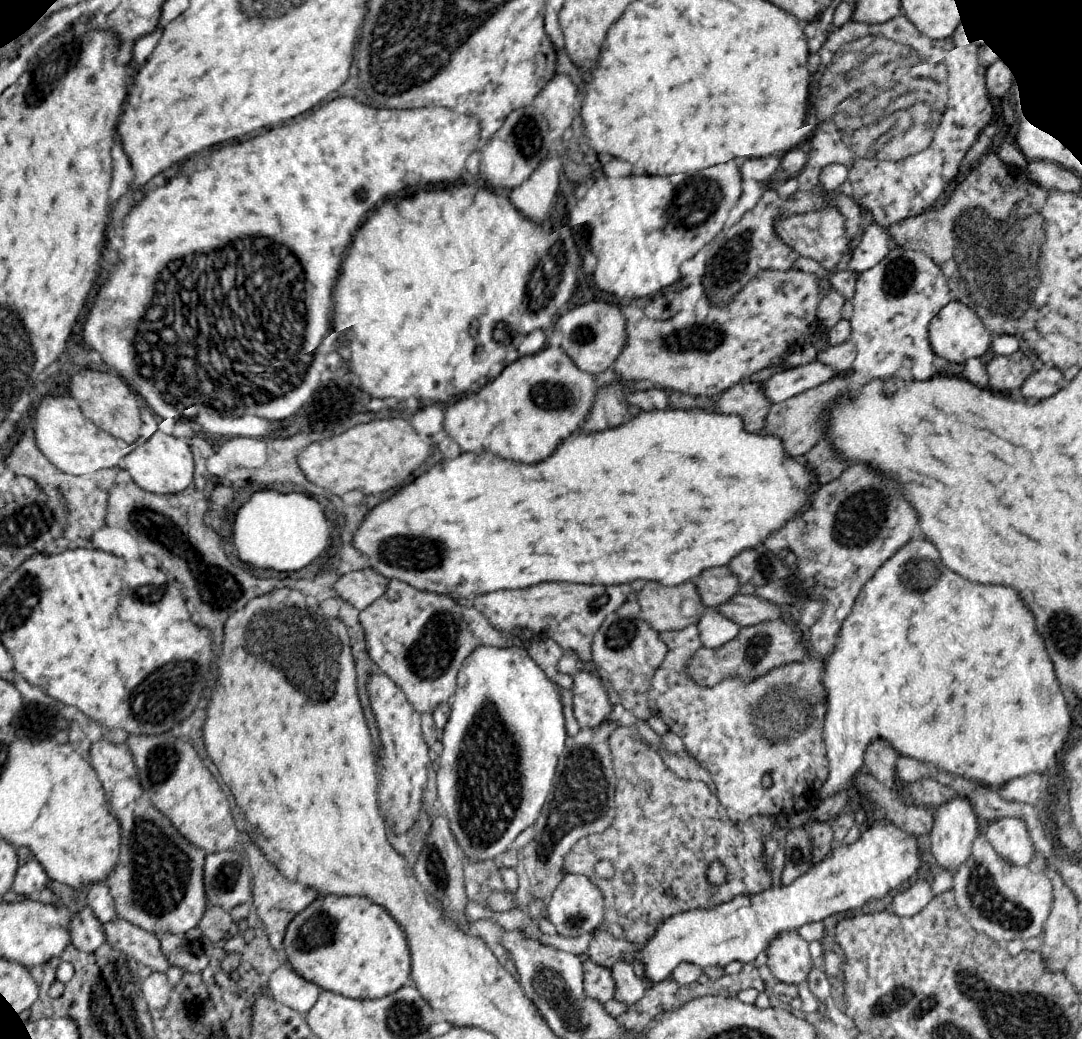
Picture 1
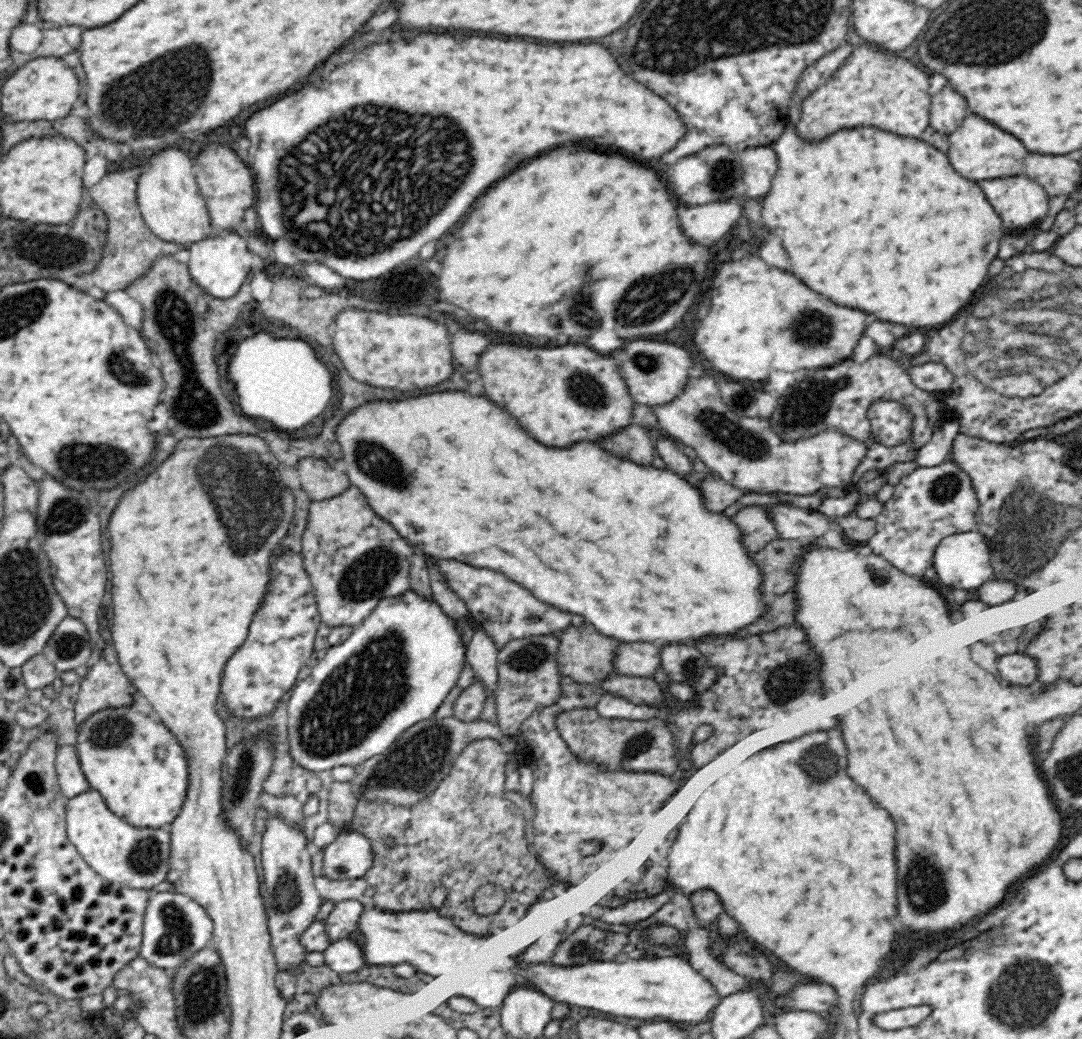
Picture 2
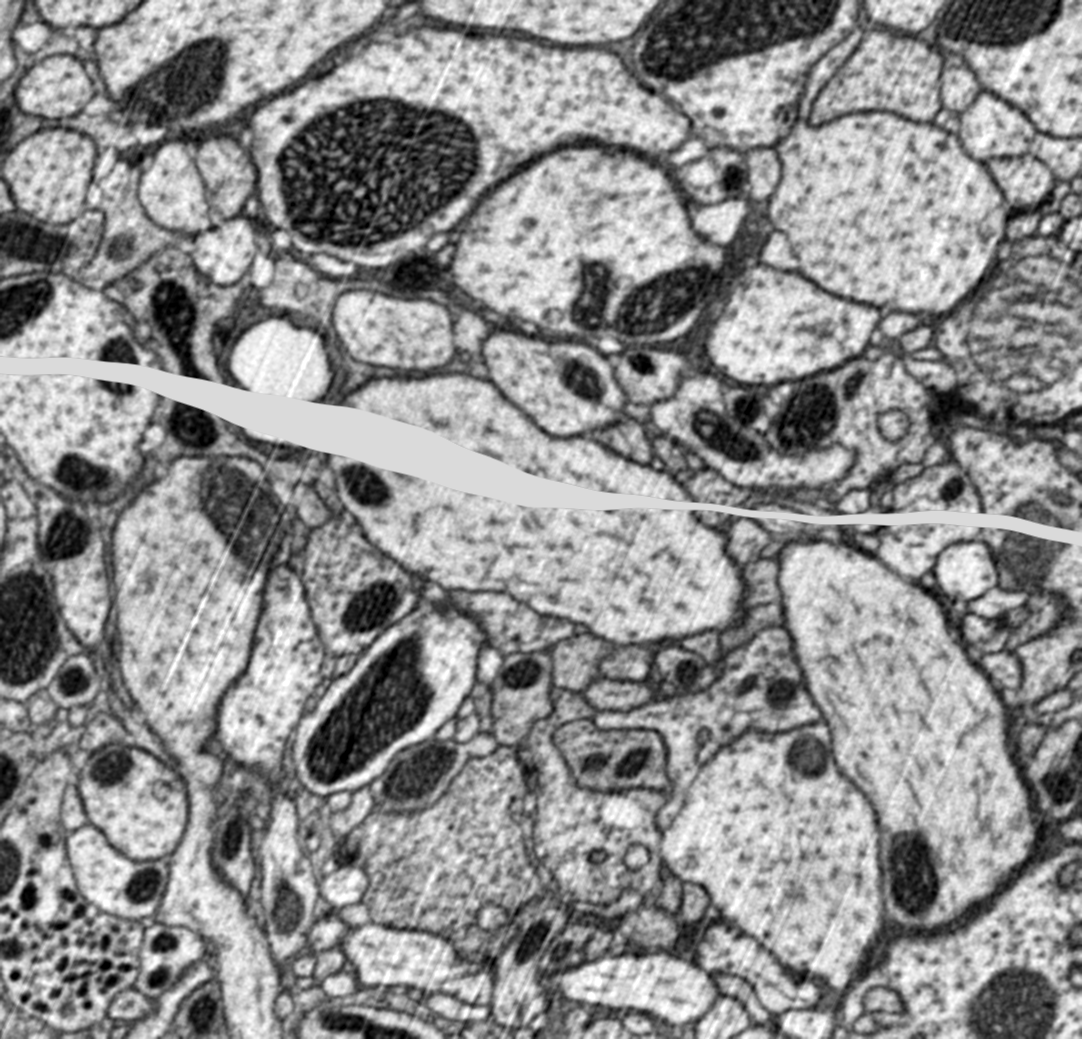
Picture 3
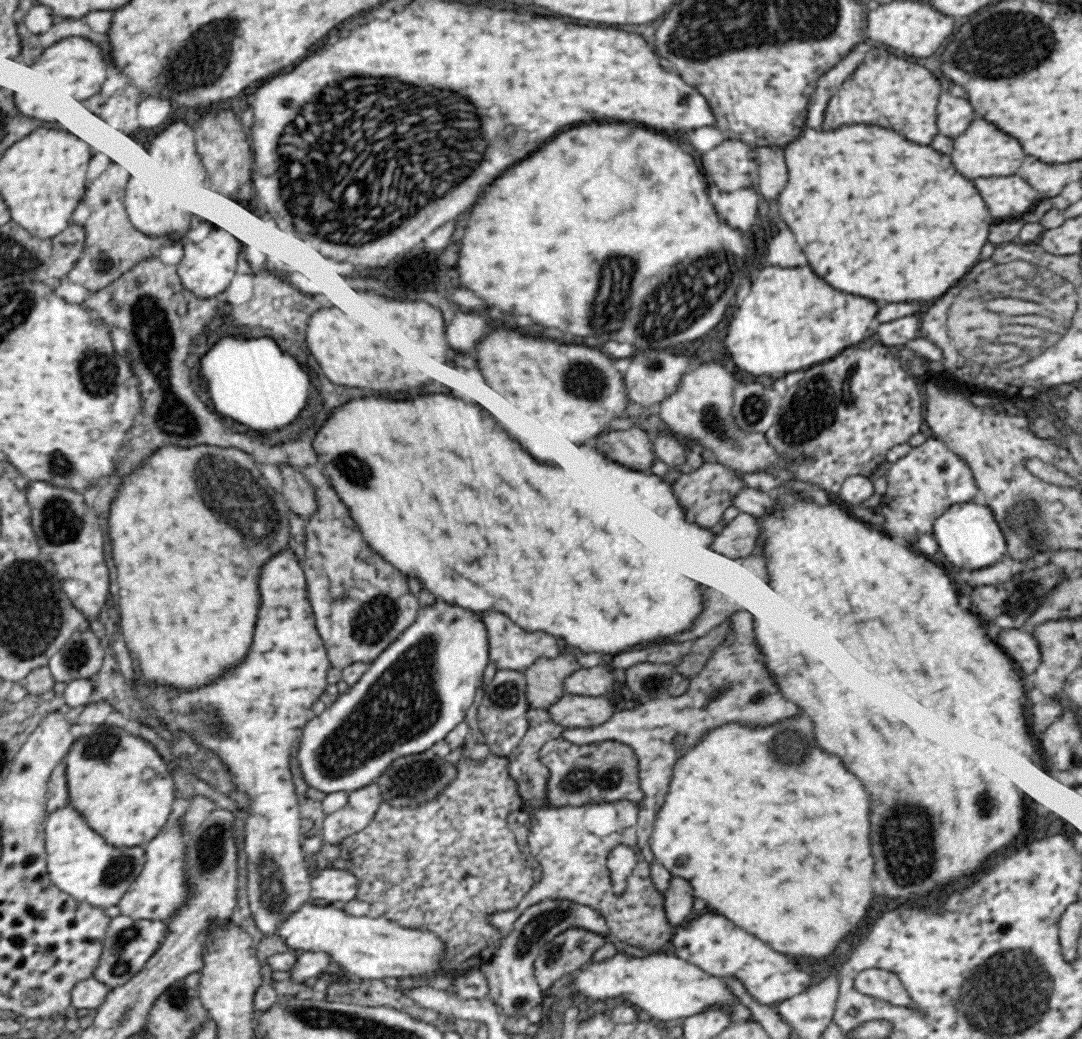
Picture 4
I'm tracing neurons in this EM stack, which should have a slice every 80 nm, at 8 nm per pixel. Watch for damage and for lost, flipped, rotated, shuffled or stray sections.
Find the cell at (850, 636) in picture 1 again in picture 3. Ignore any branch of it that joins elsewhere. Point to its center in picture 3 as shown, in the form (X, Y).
(787, 847)

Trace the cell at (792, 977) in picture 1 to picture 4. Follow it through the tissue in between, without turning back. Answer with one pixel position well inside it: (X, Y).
(511, 972)

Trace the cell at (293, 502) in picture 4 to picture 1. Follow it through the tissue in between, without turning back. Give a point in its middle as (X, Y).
(362, 589)

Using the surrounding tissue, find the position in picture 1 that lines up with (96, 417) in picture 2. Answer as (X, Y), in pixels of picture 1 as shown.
(135, 649)

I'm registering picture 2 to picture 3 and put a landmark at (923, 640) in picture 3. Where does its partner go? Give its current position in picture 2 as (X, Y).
(919, 626)

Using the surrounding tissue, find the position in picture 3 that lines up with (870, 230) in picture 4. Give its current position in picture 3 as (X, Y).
(873, 224)

